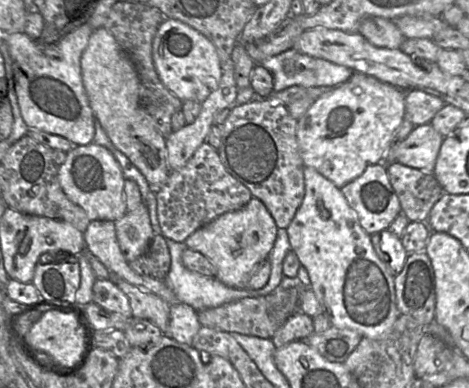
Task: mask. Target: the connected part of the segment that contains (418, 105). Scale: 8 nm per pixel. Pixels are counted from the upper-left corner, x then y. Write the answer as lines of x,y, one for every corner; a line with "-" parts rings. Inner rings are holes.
418,90
407,91
404,95
405,117
414,125
428,124
444,104
439,98

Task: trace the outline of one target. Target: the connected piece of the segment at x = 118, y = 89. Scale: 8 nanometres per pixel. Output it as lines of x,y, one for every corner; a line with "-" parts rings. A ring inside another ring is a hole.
94,30
81,57
83,85
94,118
108,138
145,177
151,191
157,193
171,172
167,163
166,139
145,111
140,98
140,78
135,65
106,30

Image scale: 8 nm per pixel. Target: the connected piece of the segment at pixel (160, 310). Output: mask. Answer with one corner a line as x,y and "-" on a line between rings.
110,275
112,282
127,296
132,317
145,319
157,326
163,334
168,334
170,304
159,296
130,285
122,279

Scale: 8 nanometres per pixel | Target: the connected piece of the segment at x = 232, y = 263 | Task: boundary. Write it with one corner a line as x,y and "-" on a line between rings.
253,198
243,208
225,213
190,235
185,245
187,249
206,256
216,267
216,279
227,287
245,289
250,275
263,260
267,259
274,247
278,227
266,206
260,200

